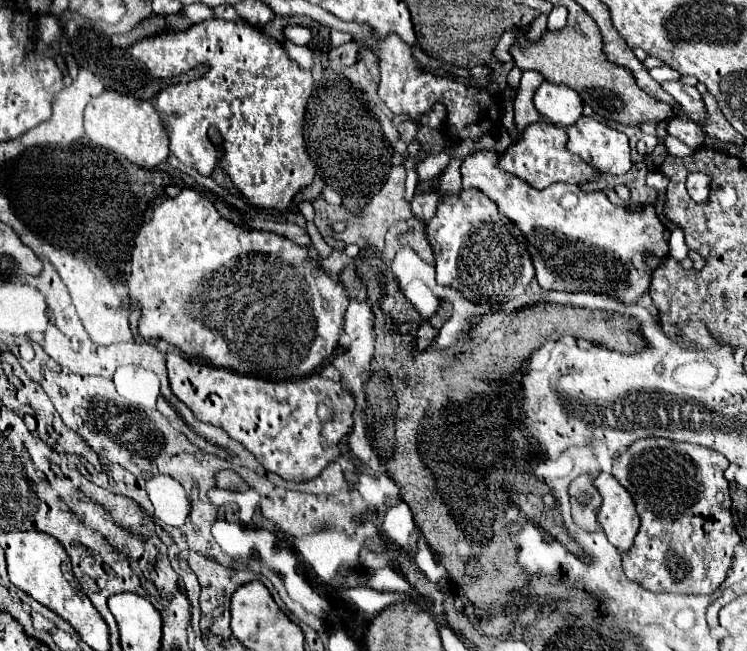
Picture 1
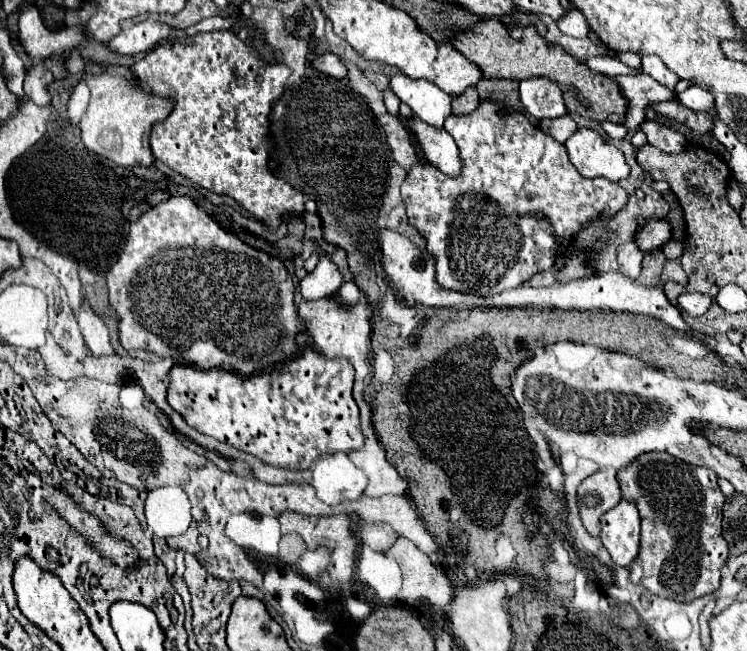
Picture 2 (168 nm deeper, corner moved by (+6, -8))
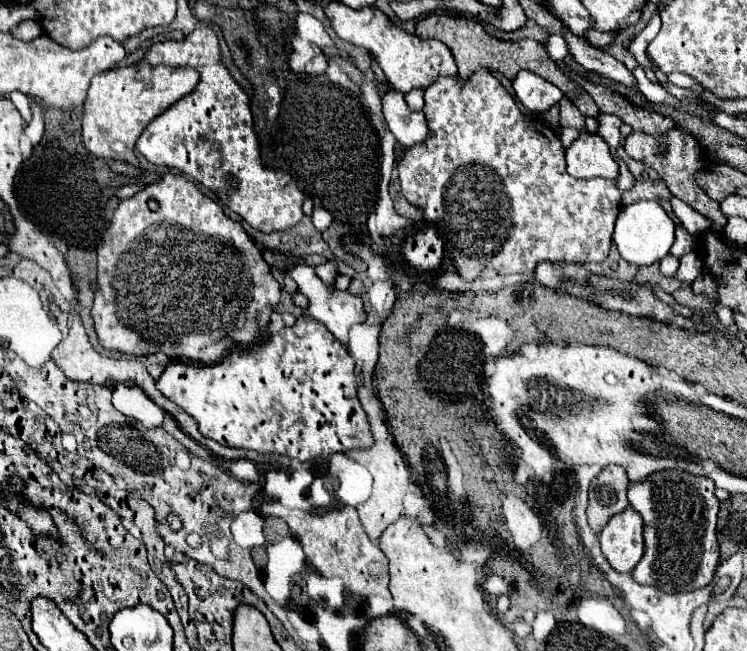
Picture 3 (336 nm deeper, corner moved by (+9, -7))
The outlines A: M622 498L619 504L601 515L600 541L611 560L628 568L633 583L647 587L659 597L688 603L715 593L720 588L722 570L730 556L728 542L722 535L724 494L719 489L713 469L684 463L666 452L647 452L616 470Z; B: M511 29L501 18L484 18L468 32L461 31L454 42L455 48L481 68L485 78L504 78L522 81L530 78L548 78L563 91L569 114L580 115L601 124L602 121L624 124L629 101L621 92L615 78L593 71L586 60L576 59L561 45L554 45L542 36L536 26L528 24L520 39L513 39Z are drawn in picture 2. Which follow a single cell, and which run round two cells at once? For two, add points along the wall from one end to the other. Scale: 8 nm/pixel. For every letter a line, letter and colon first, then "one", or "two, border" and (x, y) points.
A: two, border (622, 498), (631, 501), (639, 515), (639, 546), (637, 554), (628, 567)
B: one

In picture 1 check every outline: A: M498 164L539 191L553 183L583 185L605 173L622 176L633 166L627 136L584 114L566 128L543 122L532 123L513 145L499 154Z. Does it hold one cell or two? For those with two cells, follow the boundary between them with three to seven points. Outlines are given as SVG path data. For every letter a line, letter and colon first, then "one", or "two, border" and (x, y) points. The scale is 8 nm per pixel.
A: two, border (566, 128), (566, 147), (588, 164), (592, 164), (604, 173)

